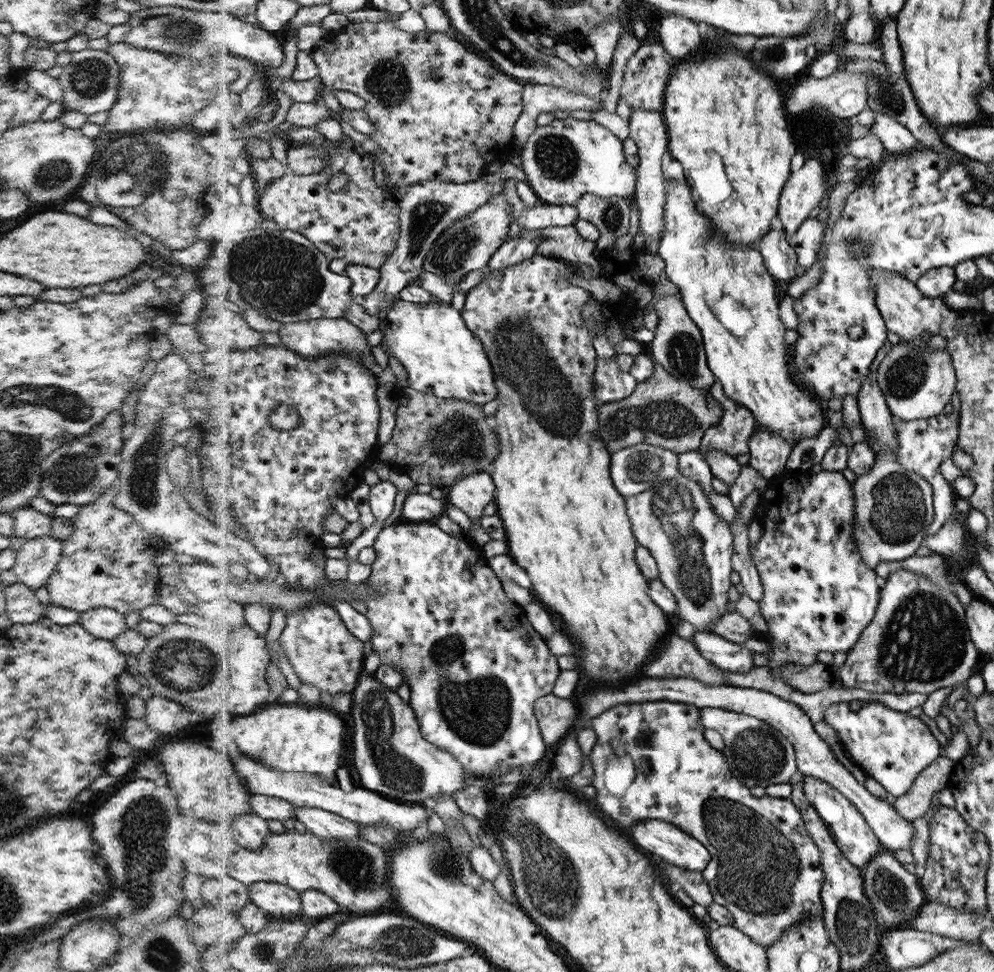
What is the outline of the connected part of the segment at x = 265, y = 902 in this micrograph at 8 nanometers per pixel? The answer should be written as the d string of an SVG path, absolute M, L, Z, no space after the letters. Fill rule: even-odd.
M263 882L250 885L250 896L273 919L300 914L303 911L302 892L292 885Z

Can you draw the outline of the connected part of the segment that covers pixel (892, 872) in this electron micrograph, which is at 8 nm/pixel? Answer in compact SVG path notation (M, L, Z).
M884 846L872 861L861 869L861 874L865 895L873 904L881 930L904 928L926 902L925 894L919 886L919 874L911 874L894 857L894 852Z

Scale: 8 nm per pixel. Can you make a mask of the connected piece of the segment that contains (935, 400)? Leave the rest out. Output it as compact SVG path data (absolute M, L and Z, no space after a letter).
M902 341L899 344L892 344L888 353L883 353L882 360L876 368L878 384L886 402L888 403L893 418L898 420L920 420L929 419L941 415L944 406L951 402L952 394L957 391L956 369L948 351L944 348L931 349L927 341Z

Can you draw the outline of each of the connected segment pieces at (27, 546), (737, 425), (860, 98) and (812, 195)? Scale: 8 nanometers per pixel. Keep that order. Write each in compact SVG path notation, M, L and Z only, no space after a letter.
M51 535L25 539L16 554L12 570L19 582L34 591L47 587L49 577L62 556L62 540Z
M730 397L722 400L722 409L722 424L716 424L705 432L698 452L705 455L706 449L720 450L734 458L749 454L750 438L758 429L756 417Z
M838 70L826 78L810 78L786 94L786 111L790 112L790 116L796 116L806 110L812 110L812 107L822 107L838 118L852 118L868 109L868 80L870 77L864 73Z
M808 159L799 170L790 173L778 211L780 226L784 227L787 238L801 229L802 222L818 206L824 192L824 168L820 160Z

